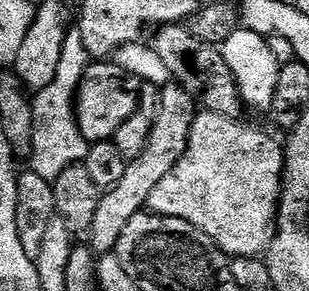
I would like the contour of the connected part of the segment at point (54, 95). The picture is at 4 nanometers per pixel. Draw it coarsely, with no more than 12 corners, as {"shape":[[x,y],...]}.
{"shape":[[65,39],[59,71],[32,98],[31,171],[52,181],[84,162],[90,142],[73,115],[91,58]]}

